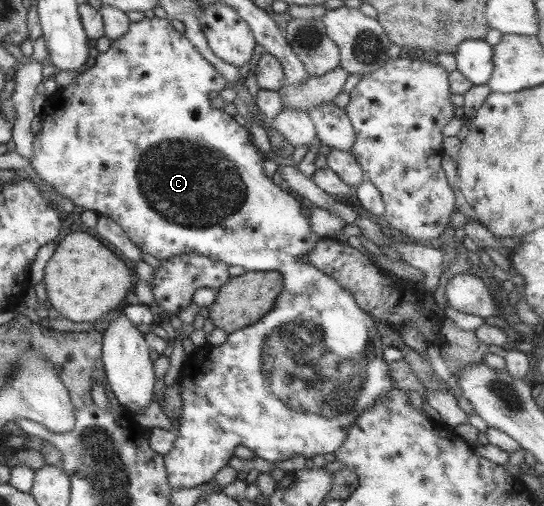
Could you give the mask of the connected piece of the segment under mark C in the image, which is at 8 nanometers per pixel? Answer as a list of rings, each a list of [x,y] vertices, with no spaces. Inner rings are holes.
[[[144,17],[143,20],[130,22],[127,31],[121,37],[110,40],[109,48],[98,53],[97,62],[91,68],[75,76],[70,84],[57,87],[57,90],[46,98],[40,114],[41,131],[34,136],[33,157],[30,161],[31,169],[37,177],[58,196],[69,199],[73,206],[82,207],[83,210],[91,209],[98,216],[115,221],[129,241],[144,254],[151,255],[161,262],[169,257],[198,254],[214,261],[221,261],[227,267],[242,267],[246,272],[275,271],[284,281],[281,296],[257,323],[226,334],[226,340],[221,345],[201,348],[184,362],[183,372],[177,378],[180,386],[181,413],[174,422],[176,436],[172,448],[163,456],[167,481],[171,489],[197,487],[208,483],[221,467],[228,465],[229,459],[233,457],[233,449],[237,445],[247,447],[265,466],[291,459],[294,455],[302,455],[305,458],[312,458],[314,455],[329,457],[343,443],[353,420],[367,407],[375,405],[375,399],[383,397],[387,390],[393,388],[388,376],[387,362],[382,358],[382,350],[385,347],[379,340],[379,333],[375,329],[372,317],[359,309],[351,294],[337,281],[305,262],[305,255],[313,249],[315,242],[321,239],[311,231],[304,215],[305,209],[290,191],[282,191],[263,174],[262,163],[265,155],[259,154],[249,140],[251,135],[247,126],[240,127],[233,120],[232,114],[215,109],[209,104],[207,92],[219,92],[226,85],[223,76],[203,59],[182,33],[172,28],[167,18]]]

